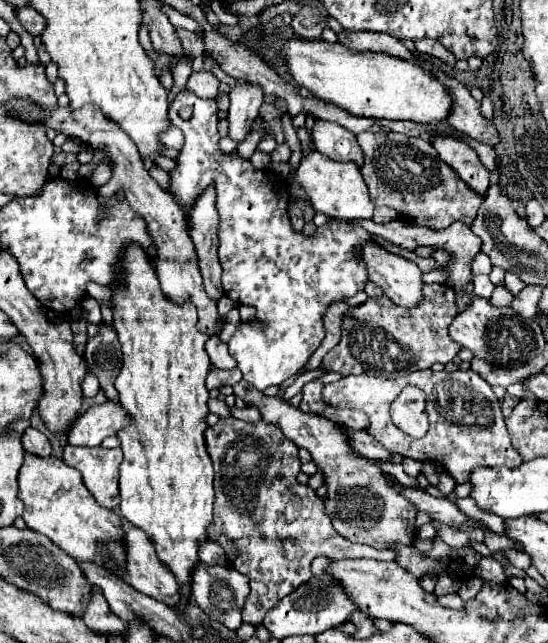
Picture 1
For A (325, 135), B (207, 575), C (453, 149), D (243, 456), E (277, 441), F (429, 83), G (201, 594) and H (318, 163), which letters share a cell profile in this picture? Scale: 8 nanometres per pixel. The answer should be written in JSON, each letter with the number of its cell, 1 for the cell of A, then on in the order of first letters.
{"A":1,"B":2,"C":3,"D":4,"E":4,"F":5,"G":2,"H":6}

